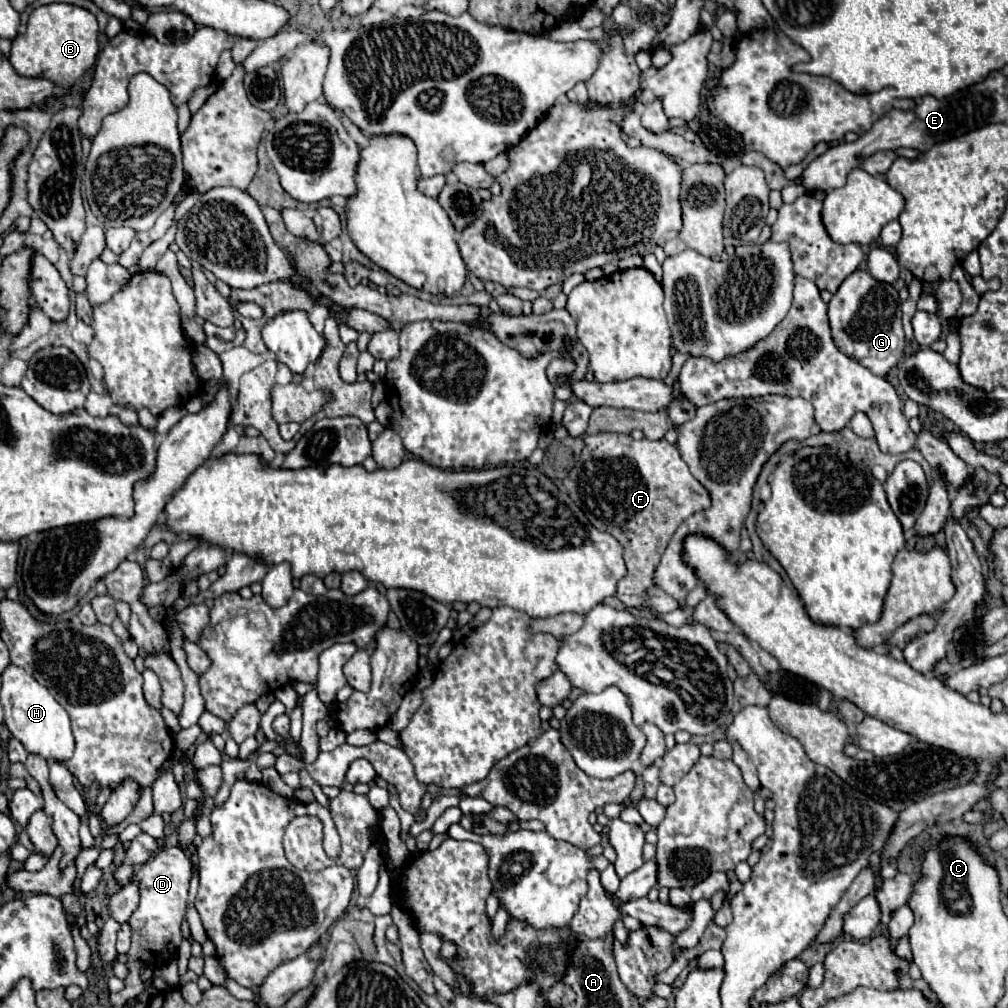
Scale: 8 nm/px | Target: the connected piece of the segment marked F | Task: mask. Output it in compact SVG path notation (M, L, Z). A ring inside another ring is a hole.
M600 433L600 435L586 435L584 443L586 443L586 447L584 447L576 467L564 479L564 487L566 487L568 495L572 497L572 501L578 503L578 507L588 515L588 521L596 529L614 535L624 547L628 575L618 583L616 597L626 607L648 609L656 615L656 609L652 609L644 599L644 593L650 587L654 587L654 569L660 563L660 557L666 551L678 525L684 519L688 519L690 515L694 515L696 511L708 509L712 499L710 499L708 491L704 489L704 485L696 477L692 477L692 473L688 471L688 465L682 461L676 445L670 445L666 439L636 441L630 435L622 435L622 433Z

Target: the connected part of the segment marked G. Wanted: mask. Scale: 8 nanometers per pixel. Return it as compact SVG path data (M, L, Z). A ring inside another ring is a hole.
M856 269L844 279L828 301L828 319L834 345L874 375L884 377L904 357L904 329L898 291L890 283L876 281L866 269Z

